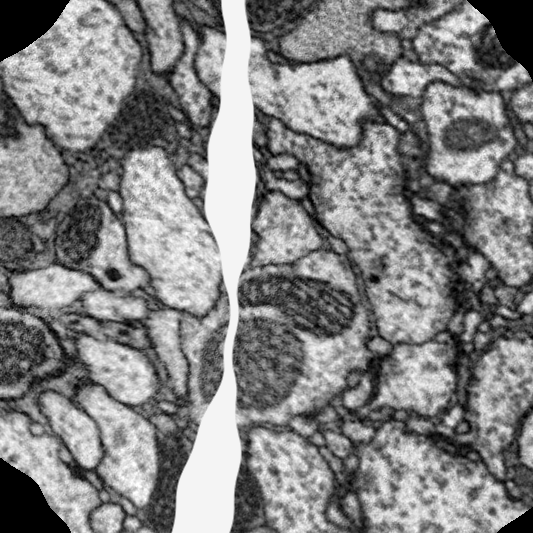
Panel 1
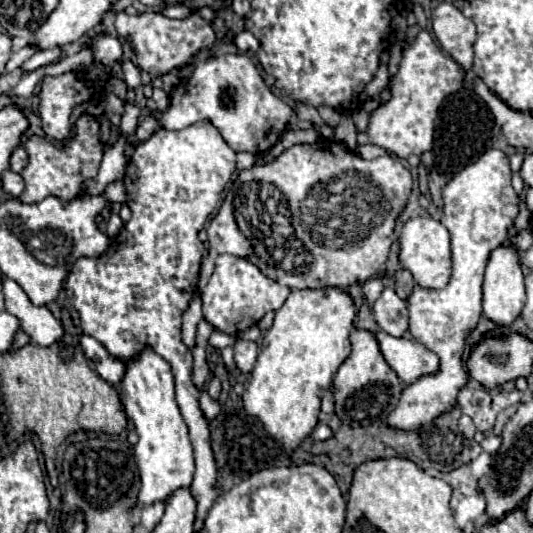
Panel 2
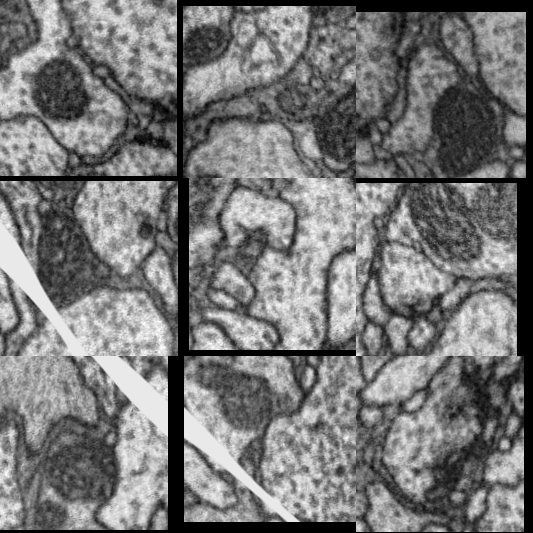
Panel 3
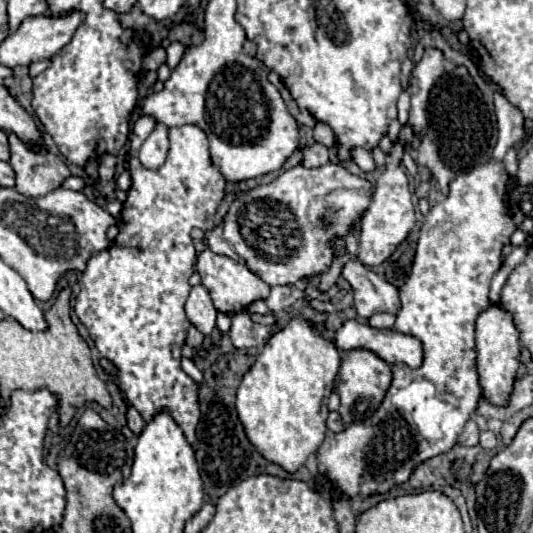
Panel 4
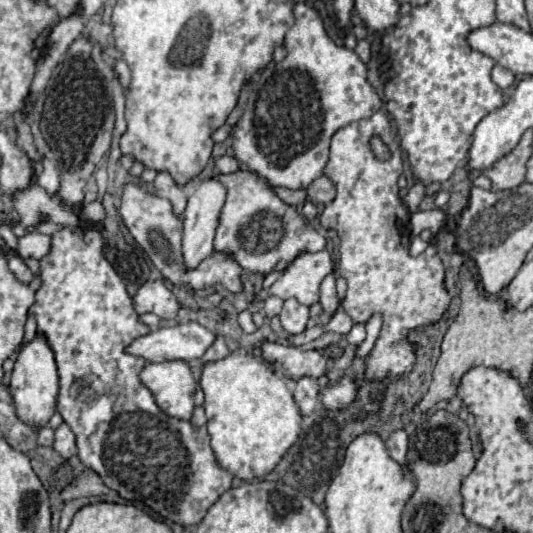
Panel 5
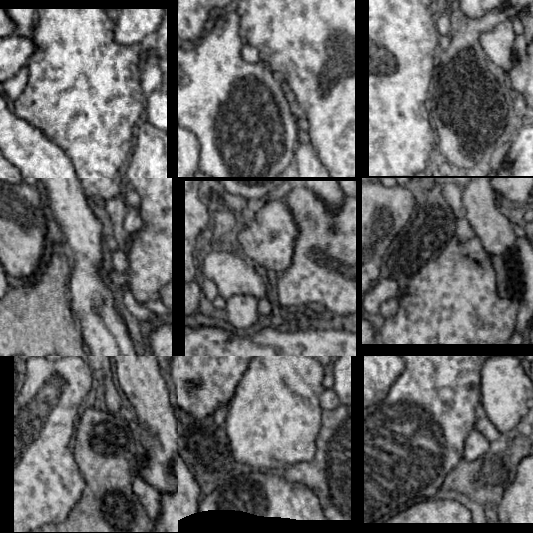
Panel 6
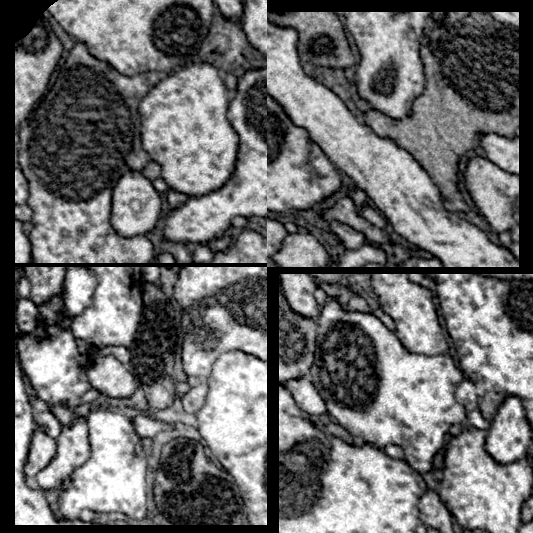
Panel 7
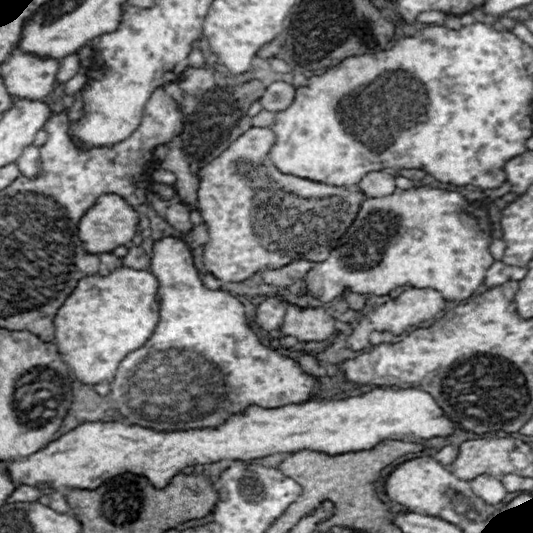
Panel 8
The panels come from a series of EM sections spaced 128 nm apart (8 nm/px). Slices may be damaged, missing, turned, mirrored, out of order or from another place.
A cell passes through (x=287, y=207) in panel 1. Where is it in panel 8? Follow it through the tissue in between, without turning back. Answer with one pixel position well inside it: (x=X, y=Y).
(x=309, y=324)

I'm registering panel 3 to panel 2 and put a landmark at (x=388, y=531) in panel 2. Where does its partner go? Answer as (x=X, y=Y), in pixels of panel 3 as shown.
(x=225, y=172)

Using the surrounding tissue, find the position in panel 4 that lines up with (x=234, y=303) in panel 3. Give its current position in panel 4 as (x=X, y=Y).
(x=387, y=322)

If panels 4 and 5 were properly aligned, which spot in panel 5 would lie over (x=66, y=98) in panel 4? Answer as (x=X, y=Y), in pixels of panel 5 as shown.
(x=466, y=98)

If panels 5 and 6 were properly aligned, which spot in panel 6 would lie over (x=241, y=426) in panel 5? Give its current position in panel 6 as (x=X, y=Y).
(x=286, y=412)

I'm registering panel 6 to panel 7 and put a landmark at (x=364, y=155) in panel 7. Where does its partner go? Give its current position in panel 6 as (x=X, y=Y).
(x=102, y=319)

